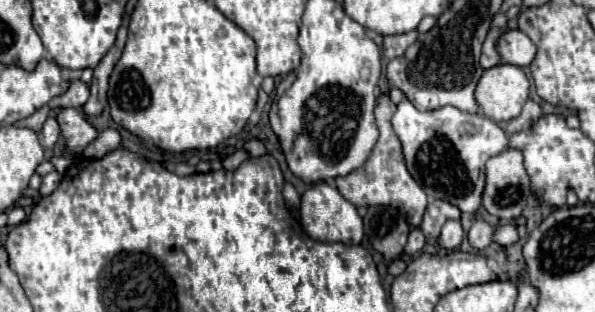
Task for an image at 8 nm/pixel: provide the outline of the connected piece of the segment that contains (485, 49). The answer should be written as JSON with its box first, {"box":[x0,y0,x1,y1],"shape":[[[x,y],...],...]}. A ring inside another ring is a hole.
{"box":[480,28,508,70],"shape":[[[500,28],[500,30],[492,30],[492,32],[488,34],[488,38],[486,38],[484,46],[482,46],[482,58],[480,58],[480,66],[482,66],[484,70],[488,70],[488,68],[500,64],[500,54],[498,54],[498,50],[496,50],[496,42],[498,42],[498,36],[500,36],[502,32],[506,32],[506,30],[508,30],[508,28]]]}

